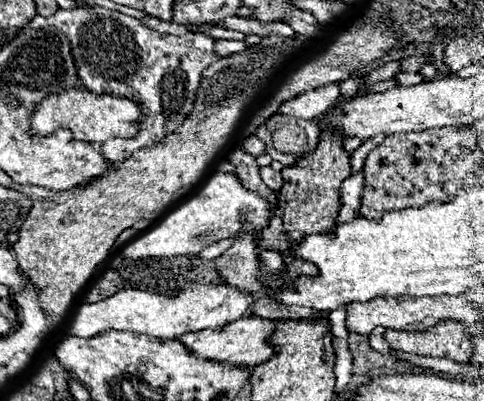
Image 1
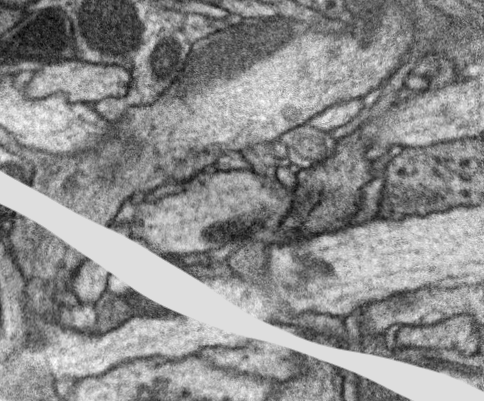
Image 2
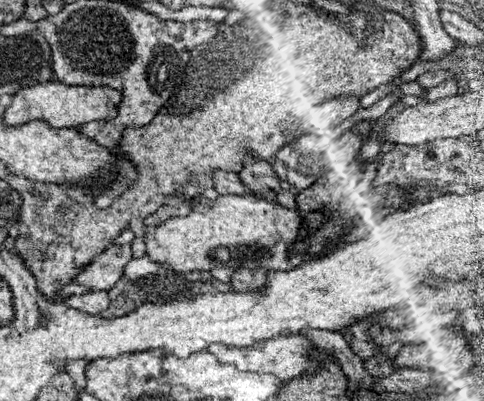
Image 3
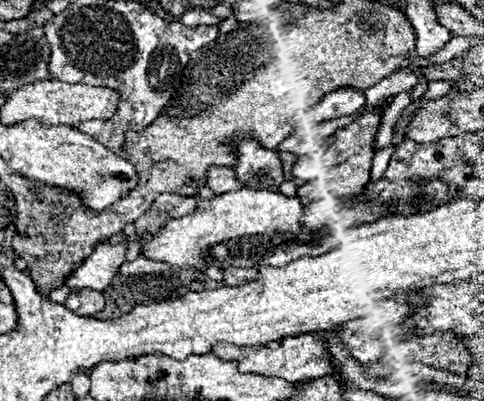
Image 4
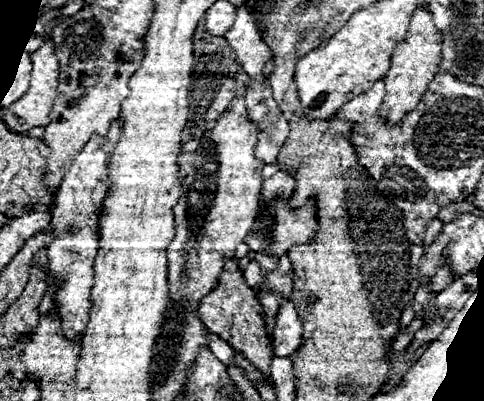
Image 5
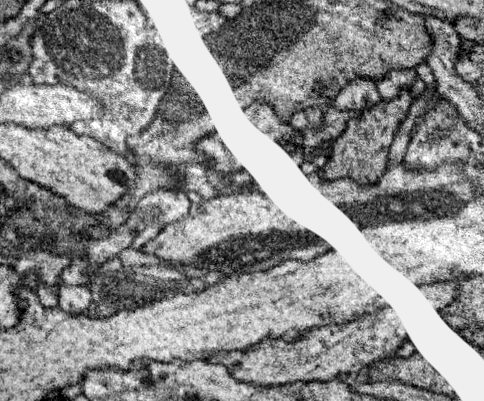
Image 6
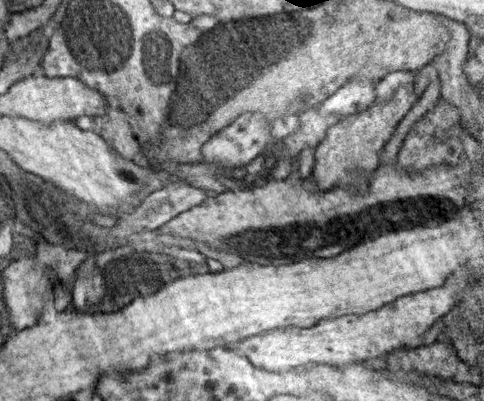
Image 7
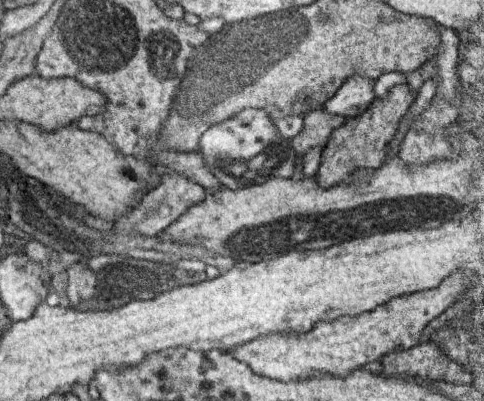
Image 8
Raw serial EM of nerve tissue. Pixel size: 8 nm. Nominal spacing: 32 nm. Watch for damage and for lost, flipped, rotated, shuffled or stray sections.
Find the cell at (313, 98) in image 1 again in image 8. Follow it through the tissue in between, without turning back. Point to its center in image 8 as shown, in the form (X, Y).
(351, 99)

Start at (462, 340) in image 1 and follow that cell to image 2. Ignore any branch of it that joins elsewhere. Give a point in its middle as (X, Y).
(458, 332)

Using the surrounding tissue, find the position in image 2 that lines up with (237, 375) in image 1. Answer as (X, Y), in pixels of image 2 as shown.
(254, 390)

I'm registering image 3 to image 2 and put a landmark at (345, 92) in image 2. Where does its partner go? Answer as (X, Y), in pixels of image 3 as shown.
(339, 91)

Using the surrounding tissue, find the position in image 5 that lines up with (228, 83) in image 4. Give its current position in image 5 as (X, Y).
(362, 234)

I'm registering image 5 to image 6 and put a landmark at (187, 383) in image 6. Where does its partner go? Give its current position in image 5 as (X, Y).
(101, 96)

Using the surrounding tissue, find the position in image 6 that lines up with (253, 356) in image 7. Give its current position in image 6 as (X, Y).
(239, 373)

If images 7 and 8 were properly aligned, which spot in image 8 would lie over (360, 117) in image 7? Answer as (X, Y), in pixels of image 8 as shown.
(362, 119)

